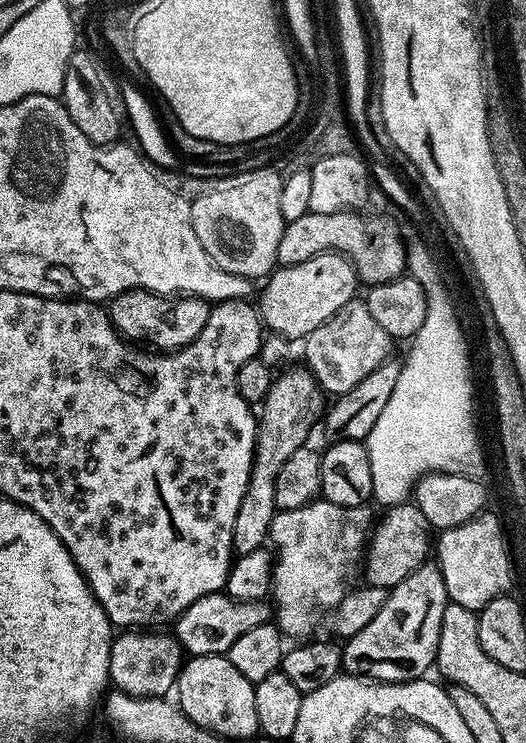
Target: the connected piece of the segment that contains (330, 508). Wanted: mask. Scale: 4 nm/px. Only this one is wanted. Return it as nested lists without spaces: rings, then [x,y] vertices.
[[[317,498],[311,504],[285,508],[275,513],[270,531],[270,544],[272,542],[276,547],[276,564],[274,560],[270,568],[270,600],[272,598],[271,603],[274,605],[274,623],[285,637],[311,637],[316,623],[323,616],[325,619],[332,609],[338,606],[338,602],[342,602],[345,592],[349,591],[353,583],[351,580],[361,571],[362,561],[366,555],[370,529],[374,524],[374,515],[372,516],[370,509],[371,507],[368,506],[347,508],[331,504],[323,498]]]

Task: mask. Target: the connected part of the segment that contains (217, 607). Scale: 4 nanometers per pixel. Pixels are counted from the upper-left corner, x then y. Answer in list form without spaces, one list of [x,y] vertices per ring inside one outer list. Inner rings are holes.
[[[212,592],[209,596],[198,598],[198,602],[194,602],[176,617],[174,637],[183,651],[192,656],[227,654],[230,646],[234,646],[234,642],[238,642],[238,638],[246,634],[246,630],[254,630],[254,626],[269,623],[269,620],[270,608],[267,603],[260,600],[236,601],[228,595]]]

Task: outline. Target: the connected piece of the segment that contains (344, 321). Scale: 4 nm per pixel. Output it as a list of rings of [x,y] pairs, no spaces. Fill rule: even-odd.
[[[353,298],[349,304],[343,304],[331,318],[322,322],[322,326],[303,337],[303,344],[303,363],[312,372],[319,387],[328,394],[350,391],[390,356],[390,338],[386,330],[374,322],[374,314],[370,314],[367,303],[360,298]]]

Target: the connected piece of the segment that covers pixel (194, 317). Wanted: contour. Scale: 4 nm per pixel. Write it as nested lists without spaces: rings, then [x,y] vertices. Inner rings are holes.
[[[132,288],[129,292],[113,296],[106,311],[112,317],[113,326],[125,340],[139,342],[152,350],[175,350],[185,348],[190,341],[198,338],[202,326],[206,326],[208,321],[210,304],[209,301],[201,300],[195,296],[184,296],[171,300],[167,296],[159,296],[157,292],[145,292],[143,288]]]

